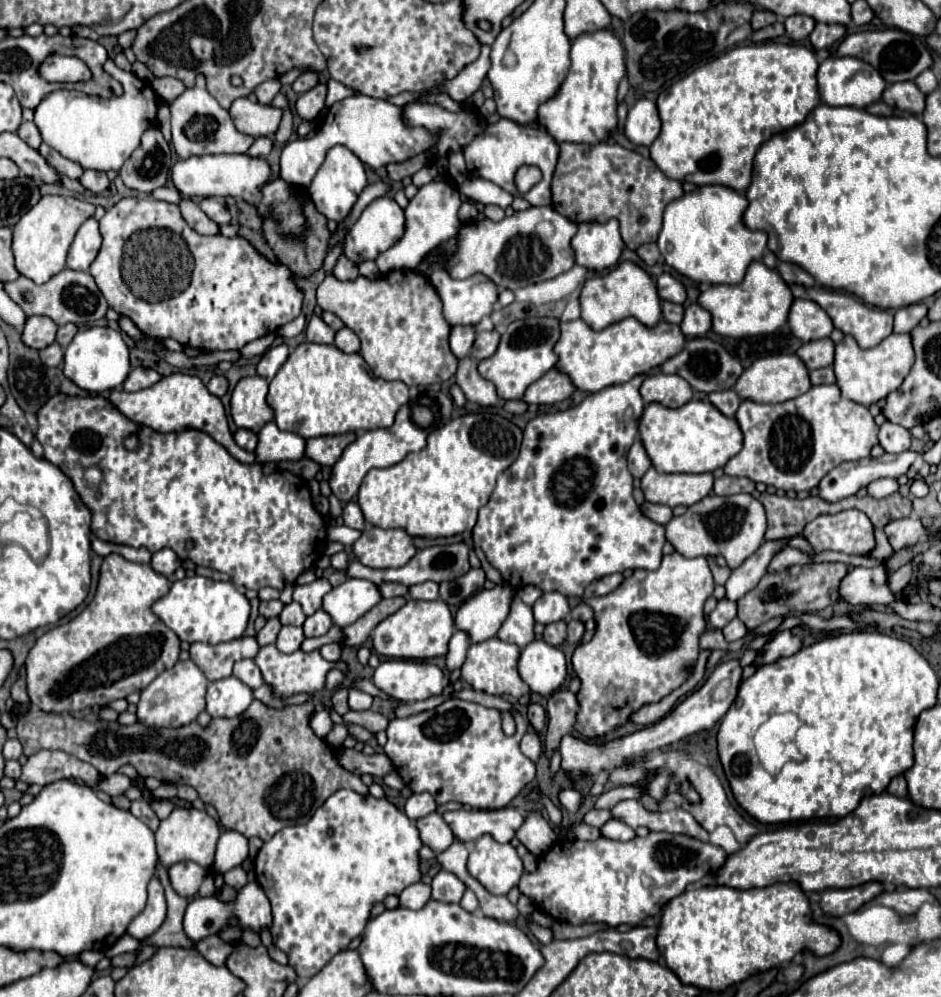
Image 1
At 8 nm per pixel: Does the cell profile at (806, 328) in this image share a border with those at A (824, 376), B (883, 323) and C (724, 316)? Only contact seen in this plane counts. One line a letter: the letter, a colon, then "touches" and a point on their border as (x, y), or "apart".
A: apart
B: touches (820, 306)
C: touches (788, 312)

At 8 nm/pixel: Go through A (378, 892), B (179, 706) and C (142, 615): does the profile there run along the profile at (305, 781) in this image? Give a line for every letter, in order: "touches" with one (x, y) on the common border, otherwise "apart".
A: touches (316, 810)
B: touches (163, 727)
C: touches (52, 711)

